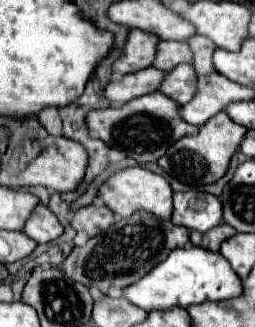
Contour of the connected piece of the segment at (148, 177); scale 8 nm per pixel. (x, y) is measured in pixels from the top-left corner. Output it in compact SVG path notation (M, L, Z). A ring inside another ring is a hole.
M139 165L111 175L107 179L107 183L101 185L101 189L99 189L99 197L119 217L131 217L137 211L149 211L161 219L171 219L171 215L173 215L171 195L173 195L173 189L167 183L167 179L163 179L161 175L155 175L155 173L151 173Z

